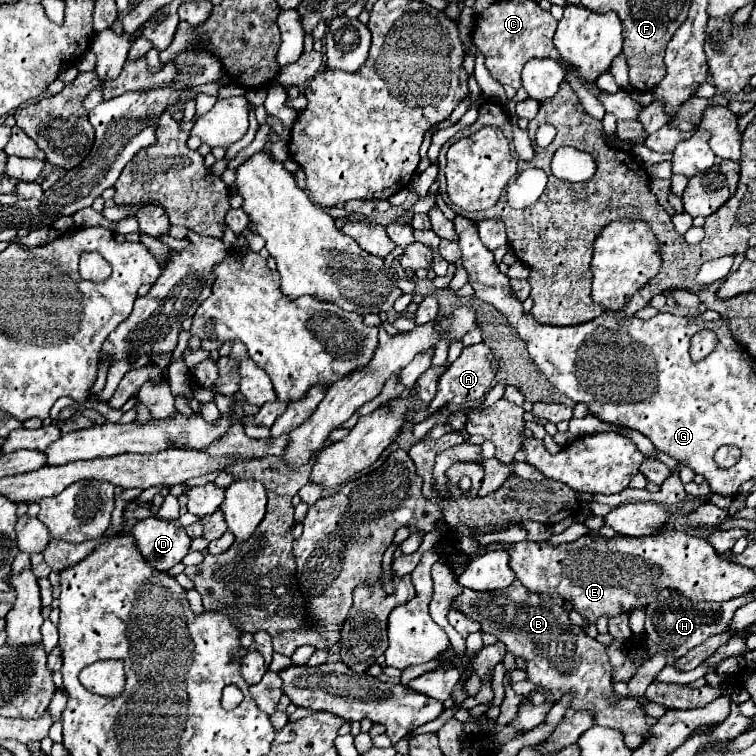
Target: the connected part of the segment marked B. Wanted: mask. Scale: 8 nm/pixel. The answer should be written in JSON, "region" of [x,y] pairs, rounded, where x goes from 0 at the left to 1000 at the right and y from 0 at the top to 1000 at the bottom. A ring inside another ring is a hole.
{"region":[[[680,767],[672,778],[653,783],[630,783],[614,778],[598,794],[595,807],[608,807],[611,812],[622,815],[622,820],[635,823],[638,836],[664,847],[683,870],[693,870],[698,876],[696,889],[701,902],[725,910],[735,926],[743,918],[757,915],[759,926],[754,934],[759,939],[783,942],[791,960],[820,966],[825,971],[828,987],[833,992],[844,989],[865,952],[849,942],[841,926],[817,926],[807,907],[810,889],[802,854],[778,844],[770,828],[759,828],[743,802],[746,796],[738,788],[714,788],[704,783],[698,788],[698,780]]]}

